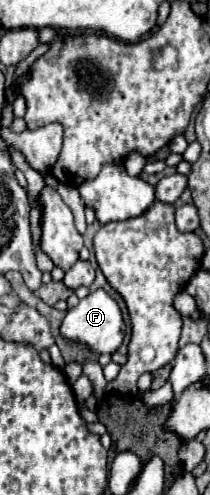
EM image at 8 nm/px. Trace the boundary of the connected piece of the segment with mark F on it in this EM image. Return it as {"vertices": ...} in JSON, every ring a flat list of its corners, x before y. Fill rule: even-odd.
{"vertices":[[102,289,90,293,88,297,84,297,76,307,68,309,66,317,60,323,60,335,64,339,70,341,78,341,82,345,86,345,90,351,94,353,114,353,122,341,124,341,124,333,126,333,126,325,120,313,118,303]]}

